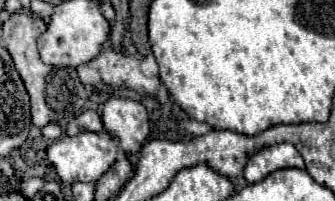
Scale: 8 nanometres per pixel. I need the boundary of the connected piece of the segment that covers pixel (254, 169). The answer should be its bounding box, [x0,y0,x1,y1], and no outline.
[244,143,304,183]

